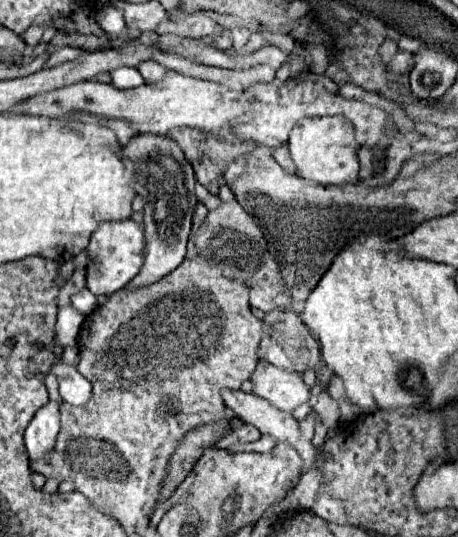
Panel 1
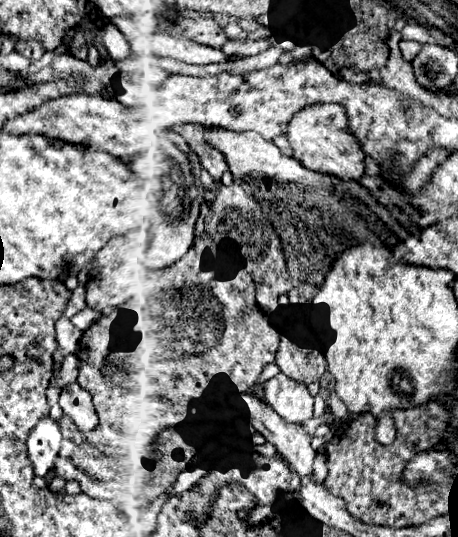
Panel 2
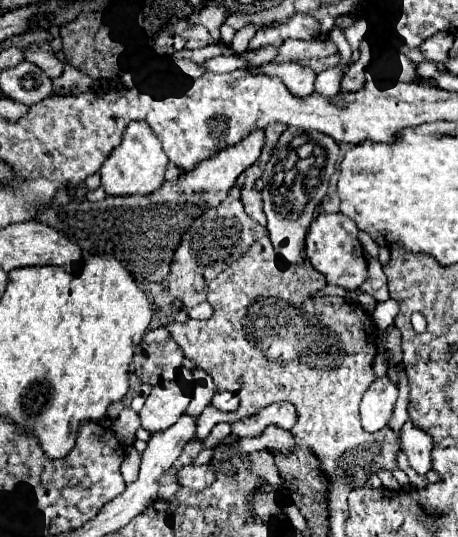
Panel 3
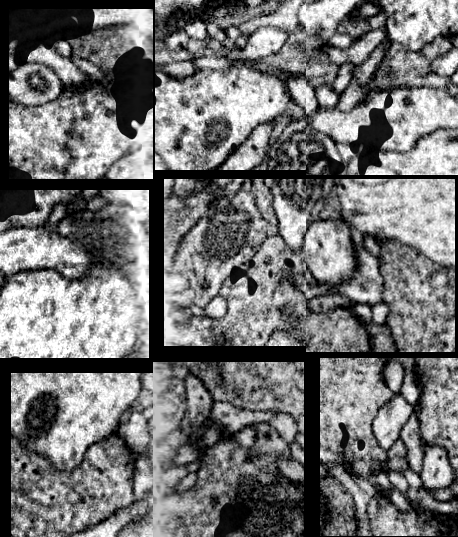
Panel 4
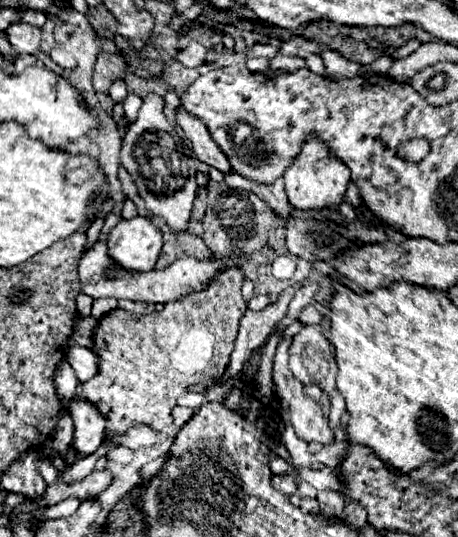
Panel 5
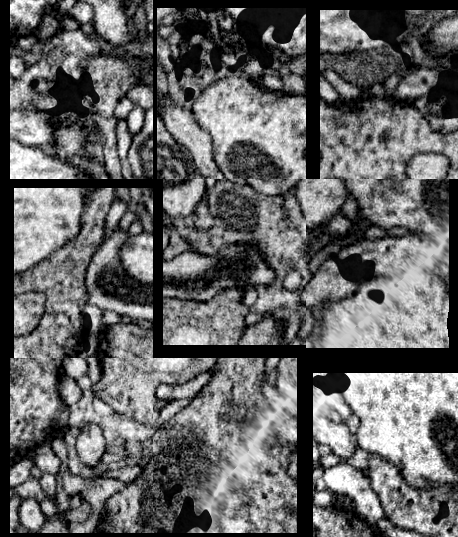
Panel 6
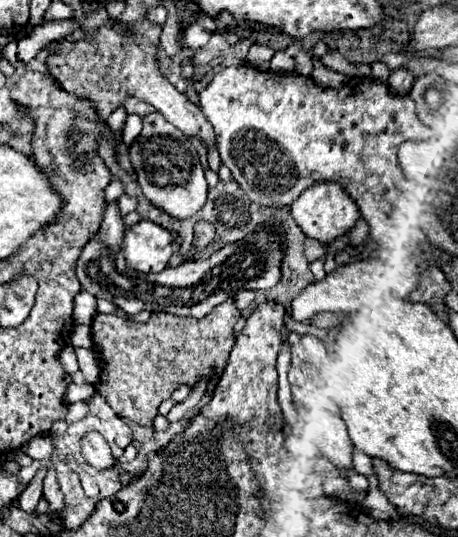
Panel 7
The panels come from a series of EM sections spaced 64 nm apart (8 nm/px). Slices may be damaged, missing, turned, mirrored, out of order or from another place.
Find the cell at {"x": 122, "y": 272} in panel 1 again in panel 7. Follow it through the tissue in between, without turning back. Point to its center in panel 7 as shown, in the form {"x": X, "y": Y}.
{"x": 150, "y": 249}

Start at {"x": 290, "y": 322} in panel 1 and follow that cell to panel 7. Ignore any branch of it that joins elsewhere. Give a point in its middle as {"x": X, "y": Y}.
{"x": 311, "y": 379}

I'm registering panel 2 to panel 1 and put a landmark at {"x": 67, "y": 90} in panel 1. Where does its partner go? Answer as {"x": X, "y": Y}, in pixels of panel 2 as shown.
{"x": 71, "y": 103}

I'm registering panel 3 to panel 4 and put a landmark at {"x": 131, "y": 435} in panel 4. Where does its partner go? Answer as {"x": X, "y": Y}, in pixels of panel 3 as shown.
{"x": 119, "y": 430}

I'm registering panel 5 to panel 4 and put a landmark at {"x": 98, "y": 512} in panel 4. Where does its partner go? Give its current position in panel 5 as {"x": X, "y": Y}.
{"x": 366, "y": 513}

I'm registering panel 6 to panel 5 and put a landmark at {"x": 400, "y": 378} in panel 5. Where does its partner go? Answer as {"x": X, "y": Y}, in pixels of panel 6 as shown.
{"x": 404, "y": 377}

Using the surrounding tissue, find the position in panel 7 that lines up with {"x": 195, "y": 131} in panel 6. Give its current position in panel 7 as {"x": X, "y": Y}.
{"x": 196, "y": 120}

